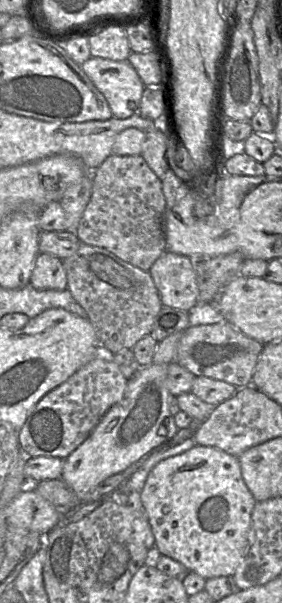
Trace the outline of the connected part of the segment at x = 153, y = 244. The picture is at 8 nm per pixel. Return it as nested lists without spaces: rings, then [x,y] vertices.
[[[113,153],[92,172],[93,189],[76,235],[84,245],[102,247],[129,264],[149,271],[166,251],[164,215],[167,208],[162,182],[138,156]]]

